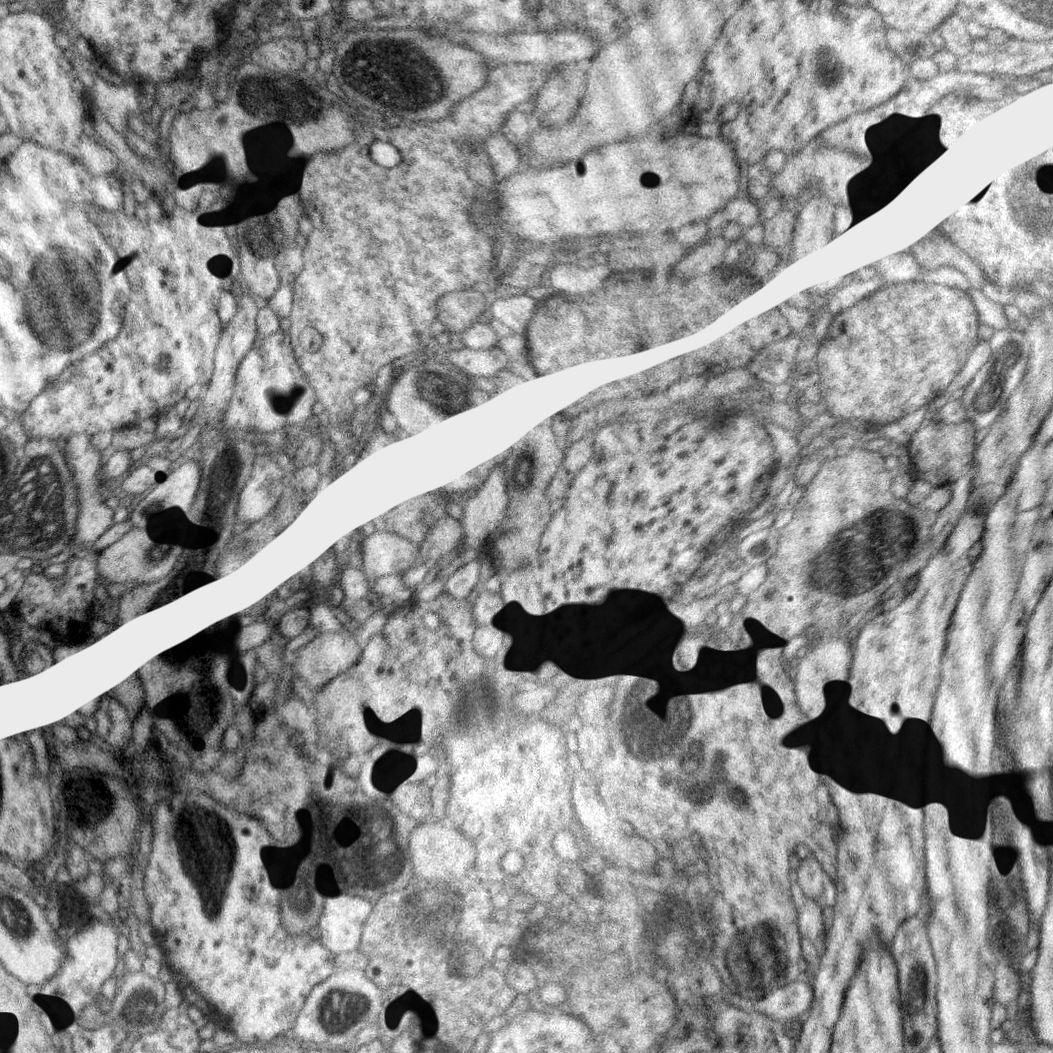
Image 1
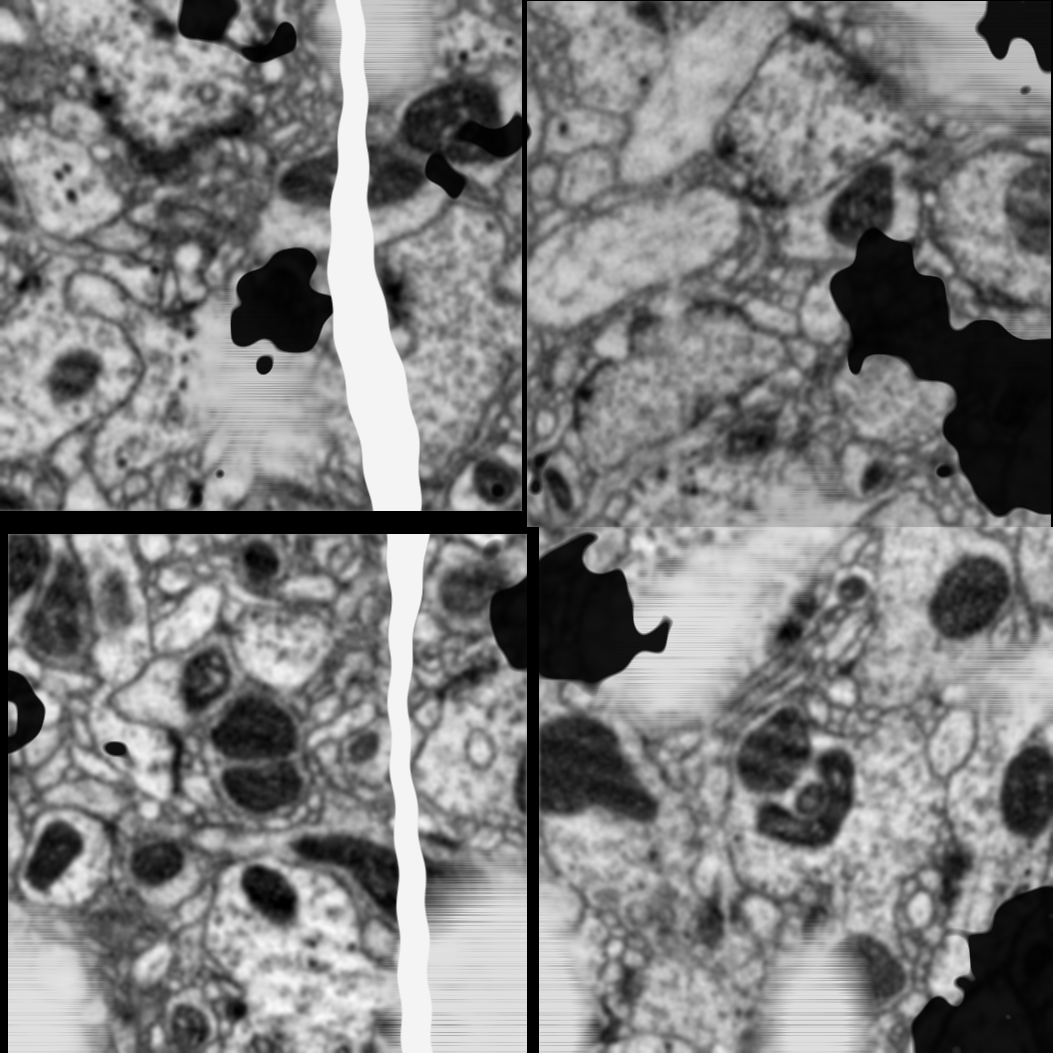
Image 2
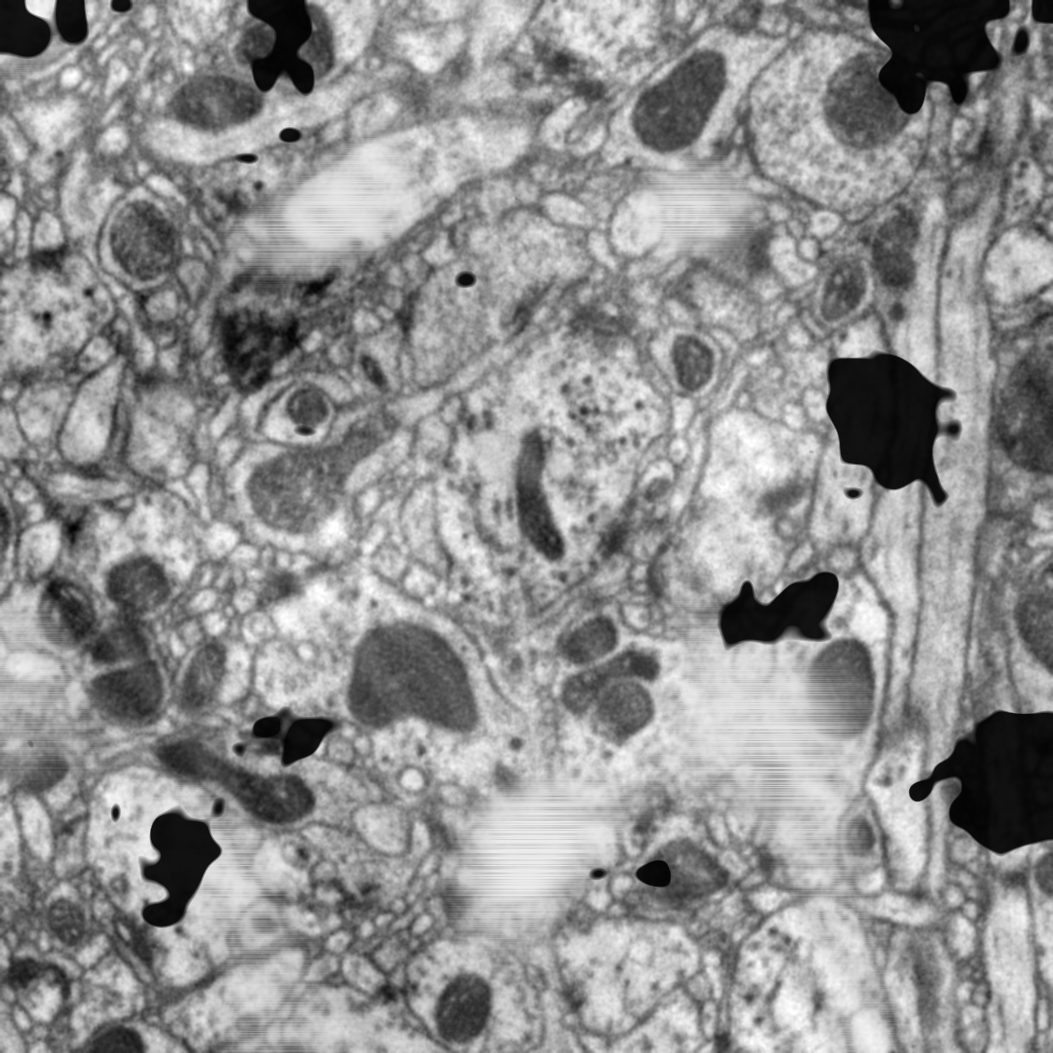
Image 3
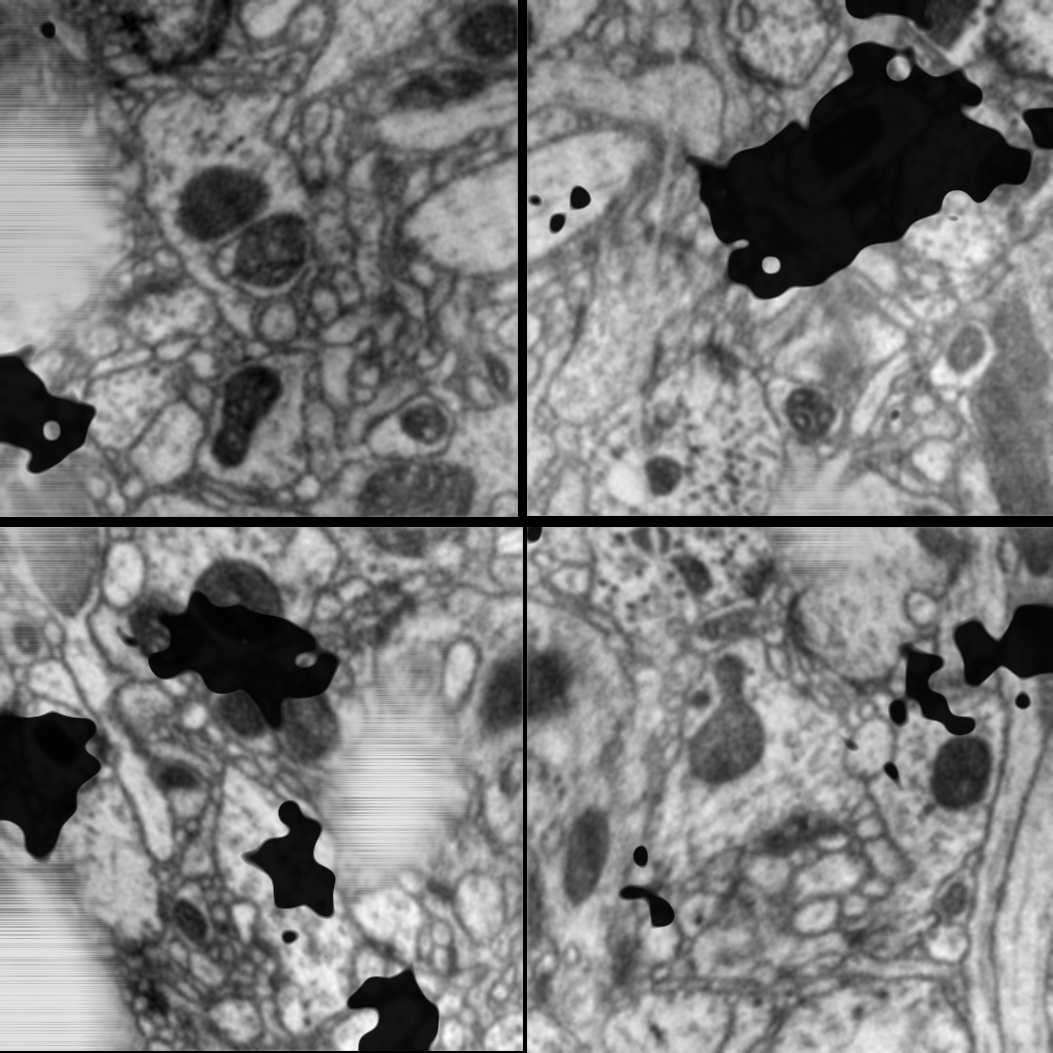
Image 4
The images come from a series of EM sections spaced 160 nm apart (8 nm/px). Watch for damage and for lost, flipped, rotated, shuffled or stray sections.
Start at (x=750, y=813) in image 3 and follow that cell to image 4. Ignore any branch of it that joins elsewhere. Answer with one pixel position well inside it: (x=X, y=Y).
(x=817, y=918)

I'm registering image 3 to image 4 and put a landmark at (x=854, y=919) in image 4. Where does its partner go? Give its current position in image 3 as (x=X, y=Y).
(x=777, y=846)

